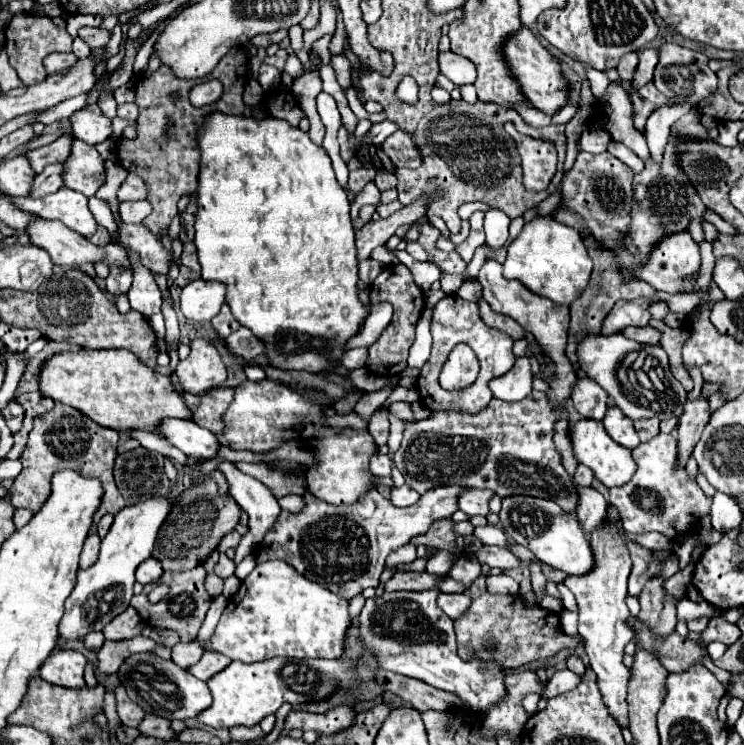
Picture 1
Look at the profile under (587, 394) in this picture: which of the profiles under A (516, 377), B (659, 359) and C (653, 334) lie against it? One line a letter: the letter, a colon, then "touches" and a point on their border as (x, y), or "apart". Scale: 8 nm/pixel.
A: apart
B: touches (597, 384)
C: apart

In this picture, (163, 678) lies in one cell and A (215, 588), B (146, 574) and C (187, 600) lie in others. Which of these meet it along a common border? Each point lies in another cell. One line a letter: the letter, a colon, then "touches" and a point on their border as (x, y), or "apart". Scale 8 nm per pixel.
A: apart
B: apart
C: apart

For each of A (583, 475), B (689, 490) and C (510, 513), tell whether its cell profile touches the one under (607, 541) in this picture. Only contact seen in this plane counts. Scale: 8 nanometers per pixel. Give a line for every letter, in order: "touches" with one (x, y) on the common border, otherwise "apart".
A: apart
B: touches (637, 533)
C: touches (593, 558)

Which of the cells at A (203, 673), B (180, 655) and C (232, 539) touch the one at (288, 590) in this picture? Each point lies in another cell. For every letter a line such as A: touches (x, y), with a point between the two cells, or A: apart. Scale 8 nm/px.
A: touches (220, 653)
B: touches (200, 646)
C: apart

